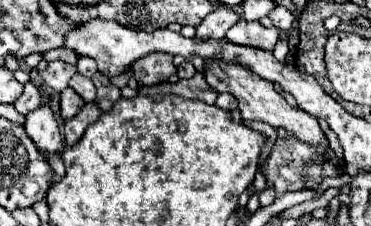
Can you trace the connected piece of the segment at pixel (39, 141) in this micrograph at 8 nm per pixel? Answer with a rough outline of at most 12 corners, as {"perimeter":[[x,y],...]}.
{"perimeter":[[41,106],[25,120],[37,150],[49,158],[63,148],[51,108]]}

